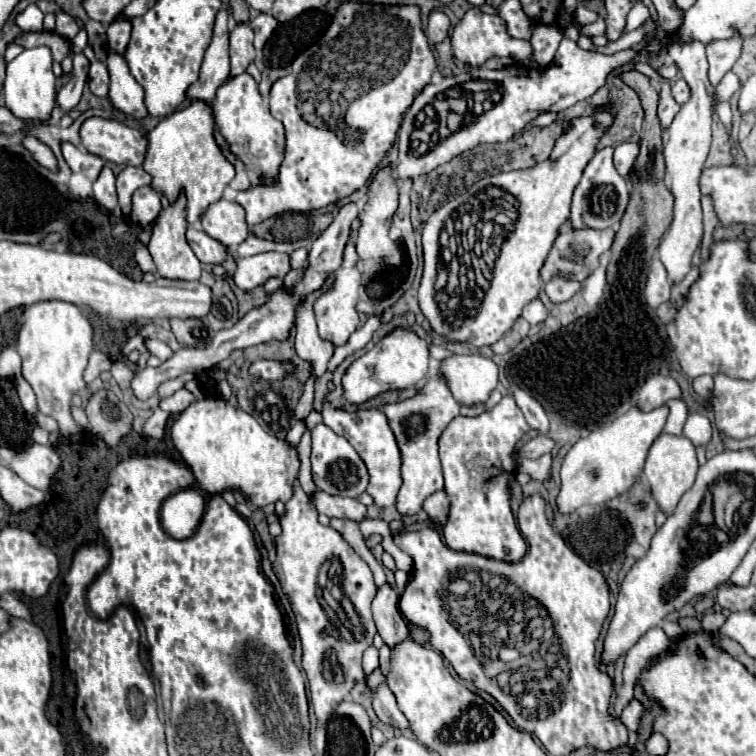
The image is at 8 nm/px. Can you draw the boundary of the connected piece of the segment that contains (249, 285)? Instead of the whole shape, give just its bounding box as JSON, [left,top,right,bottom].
[234,253,290,289]

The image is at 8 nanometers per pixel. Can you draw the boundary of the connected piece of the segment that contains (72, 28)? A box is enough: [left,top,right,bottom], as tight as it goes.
[54,11,78,39]

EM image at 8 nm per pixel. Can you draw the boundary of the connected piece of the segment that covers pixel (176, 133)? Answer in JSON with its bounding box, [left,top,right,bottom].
[142,101,236,223]

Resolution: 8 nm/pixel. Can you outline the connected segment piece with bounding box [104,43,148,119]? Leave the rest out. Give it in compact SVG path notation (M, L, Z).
M104 43L104 51L108 55L106 67L108 67L108 73L110 73L108 99L112 101L112 105L118 111L122 111L126 115L132 115L136 119L146 117L148 111L144 107L144 89L130 75L126 59L122 55L118 55L116 51L112 51L108 43Z

